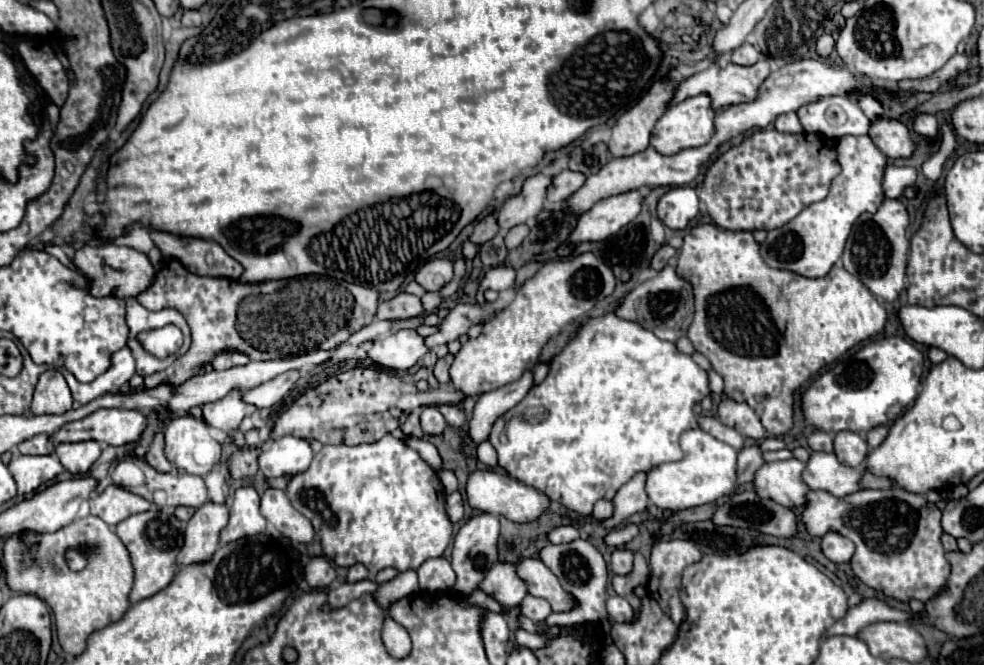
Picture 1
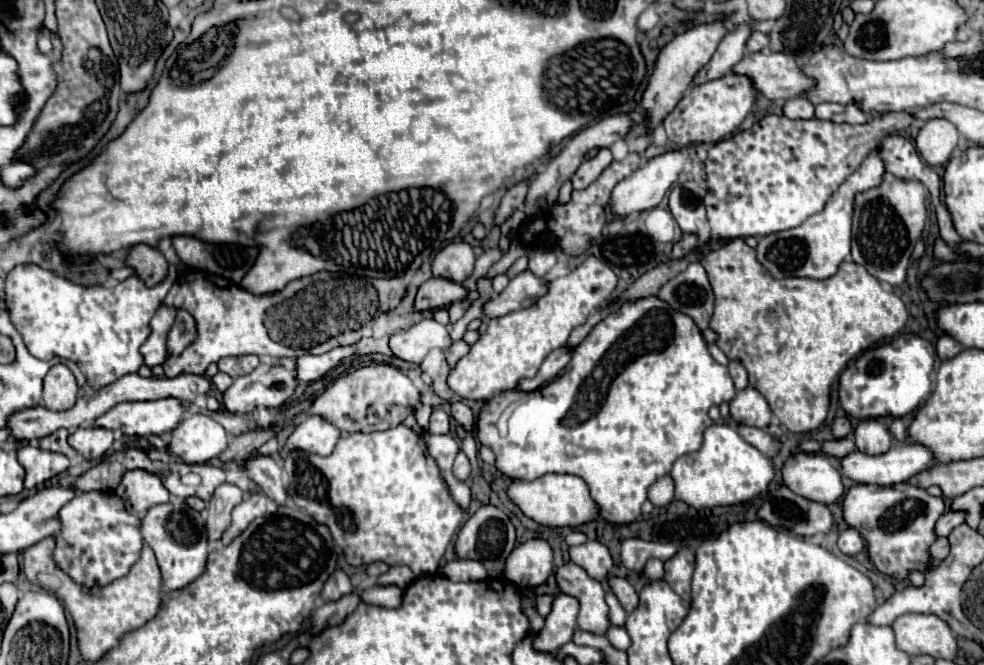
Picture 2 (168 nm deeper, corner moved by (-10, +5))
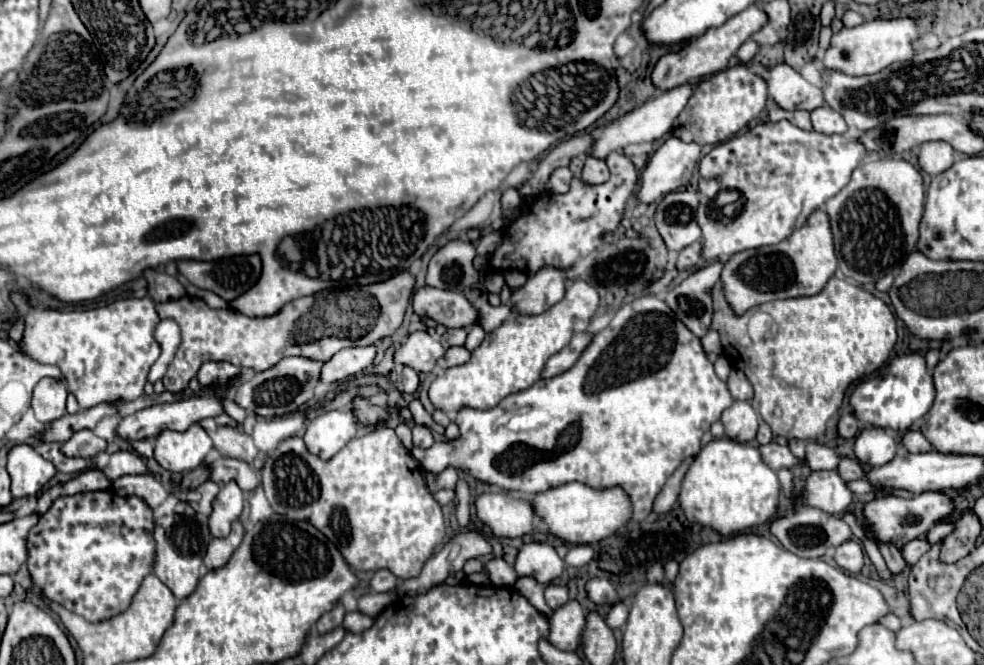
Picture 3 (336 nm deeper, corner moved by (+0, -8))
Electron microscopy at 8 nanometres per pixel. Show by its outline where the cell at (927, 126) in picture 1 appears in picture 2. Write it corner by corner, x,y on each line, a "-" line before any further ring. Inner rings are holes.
934,118
924,124
924,128
918,132
916,146
922,156
922,160
930,166
940,166
950,160
952,150
958,144
958,130
952,122

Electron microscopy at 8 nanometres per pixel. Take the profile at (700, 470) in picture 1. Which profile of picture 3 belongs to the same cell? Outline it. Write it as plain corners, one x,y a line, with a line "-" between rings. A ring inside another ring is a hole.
722,437
706,443
694,457
686,477
682,479
678,503
688,521
712,527
722,535
730,535
752,525
768,523
776,517
778,491
780,481
776,473
760,459
754,445

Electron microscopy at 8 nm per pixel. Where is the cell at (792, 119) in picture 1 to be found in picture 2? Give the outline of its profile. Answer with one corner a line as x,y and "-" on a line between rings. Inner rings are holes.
806,96
786,100
782,110
784,110
784,116
788,116
792,120
796,120
796,118
802,118
802,120
814,118
814,104

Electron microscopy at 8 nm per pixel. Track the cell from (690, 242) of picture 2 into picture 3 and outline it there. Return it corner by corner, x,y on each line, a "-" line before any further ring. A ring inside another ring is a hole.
700,241
688,245
686,249
678,251
678,255
676,255
676,269
678,271
694,267
696,263
700,263

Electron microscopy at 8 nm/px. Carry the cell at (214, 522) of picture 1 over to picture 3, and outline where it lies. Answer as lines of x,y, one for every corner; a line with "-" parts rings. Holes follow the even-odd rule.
230,481
220,487
218,497
214,499
212,513
208,517
208,529
212,537
226,537
230,533
230,525
234,519
240,517
244,507
244,493
240,487

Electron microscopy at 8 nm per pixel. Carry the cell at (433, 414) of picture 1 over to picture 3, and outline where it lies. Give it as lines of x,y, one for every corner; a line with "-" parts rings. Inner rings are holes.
414,425
412,435
414,435
414,445
416,447
430,447
434,443
432,431
428,427
424,427
424,425

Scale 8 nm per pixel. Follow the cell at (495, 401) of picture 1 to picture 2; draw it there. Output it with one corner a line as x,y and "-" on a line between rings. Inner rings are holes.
562,346
562,348
556,348
552,354
548,354
548,358
544,360
544,364
540,366
540,372
532,378
532,380
520,380
518,388
520,390
536,390
540,386
544,386
548,380
554,380
558,376
558,372
572,360
572,354
574,354
574,348
568,348
568,346

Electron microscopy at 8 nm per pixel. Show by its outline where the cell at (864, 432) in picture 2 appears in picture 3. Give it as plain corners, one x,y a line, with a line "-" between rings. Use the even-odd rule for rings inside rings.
878,427
862,429
854,443
856,459
862,465
870,465
870,467
888,463
896,455
896,449
898,449
896,437
892,437
888,431

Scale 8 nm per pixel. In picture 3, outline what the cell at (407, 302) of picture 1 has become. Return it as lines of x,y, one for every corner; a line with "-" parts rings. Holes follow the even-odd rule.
428,285
414,293
412,305
418,317
434,319
436,323
446,327
468,327
474,325
478,319
478,311
468,303
462,293

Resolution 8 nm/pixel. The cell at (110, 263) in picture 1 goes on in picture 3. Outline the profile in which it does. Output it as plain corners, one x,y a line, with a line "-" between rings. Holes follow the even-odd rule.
146,269
144,271
146,283
148,283
148,295
152,301
170,301
170,299
180,299
186,291
184,287
164,271
156,269

